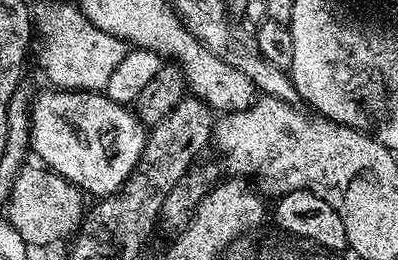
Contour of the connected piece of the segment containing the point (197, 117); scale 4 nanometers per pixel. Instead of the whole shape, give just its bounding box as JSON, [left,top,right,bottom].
[120,97,213,191]

